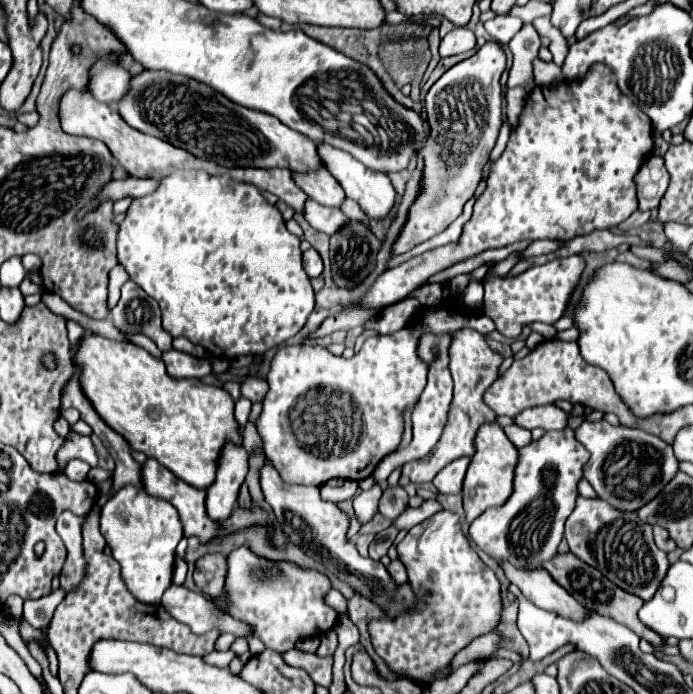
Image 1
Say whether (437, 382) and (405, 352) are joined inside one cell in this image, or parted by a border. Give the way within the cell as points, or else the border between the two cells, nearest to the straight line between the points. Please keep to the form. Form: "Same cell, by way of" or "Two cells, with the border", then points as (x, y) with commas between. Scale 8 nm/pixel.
Two cells, with the border (412, 408), (419, 401), (419, 398), (421, 397), (423, 390), (425, 389), (428, 375)

